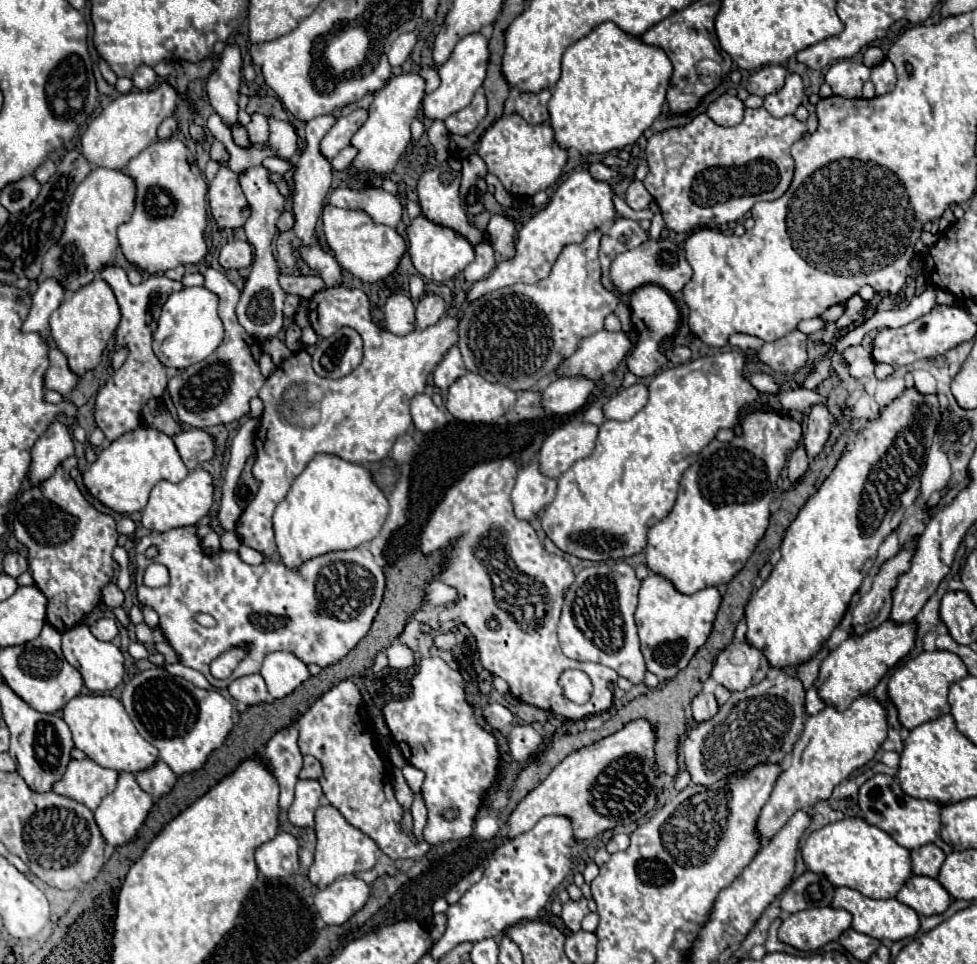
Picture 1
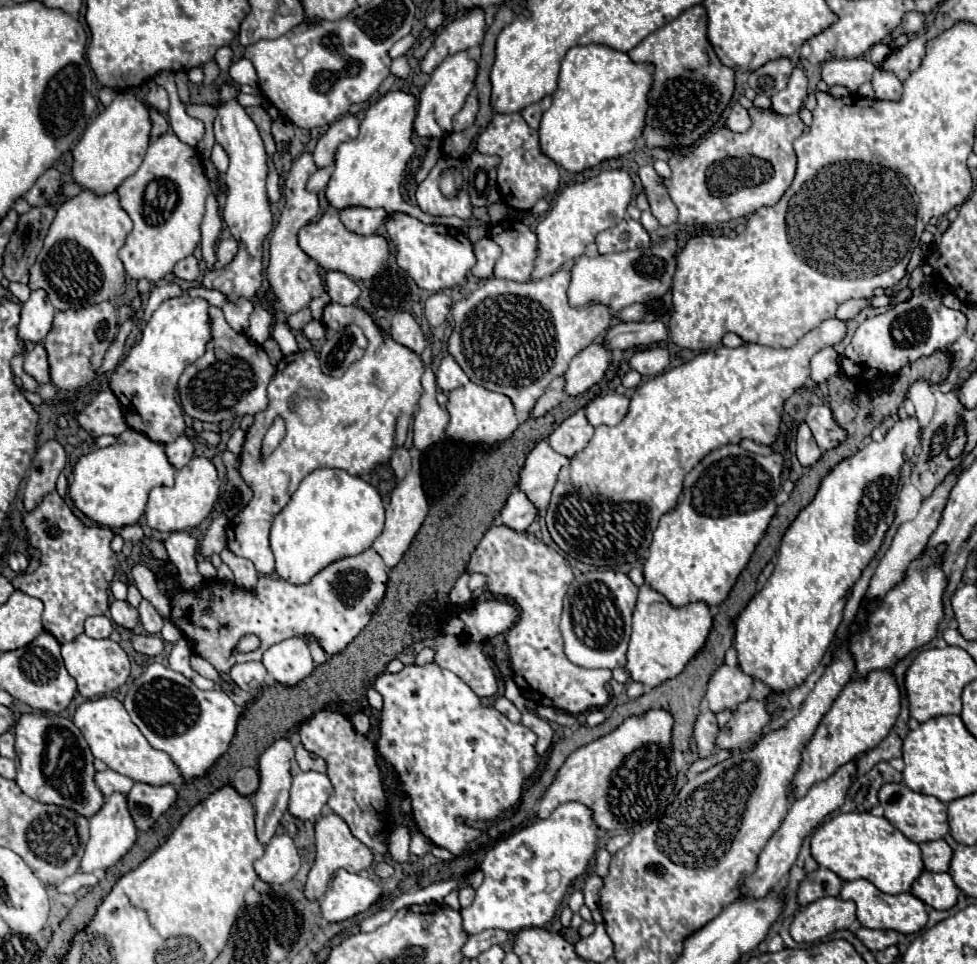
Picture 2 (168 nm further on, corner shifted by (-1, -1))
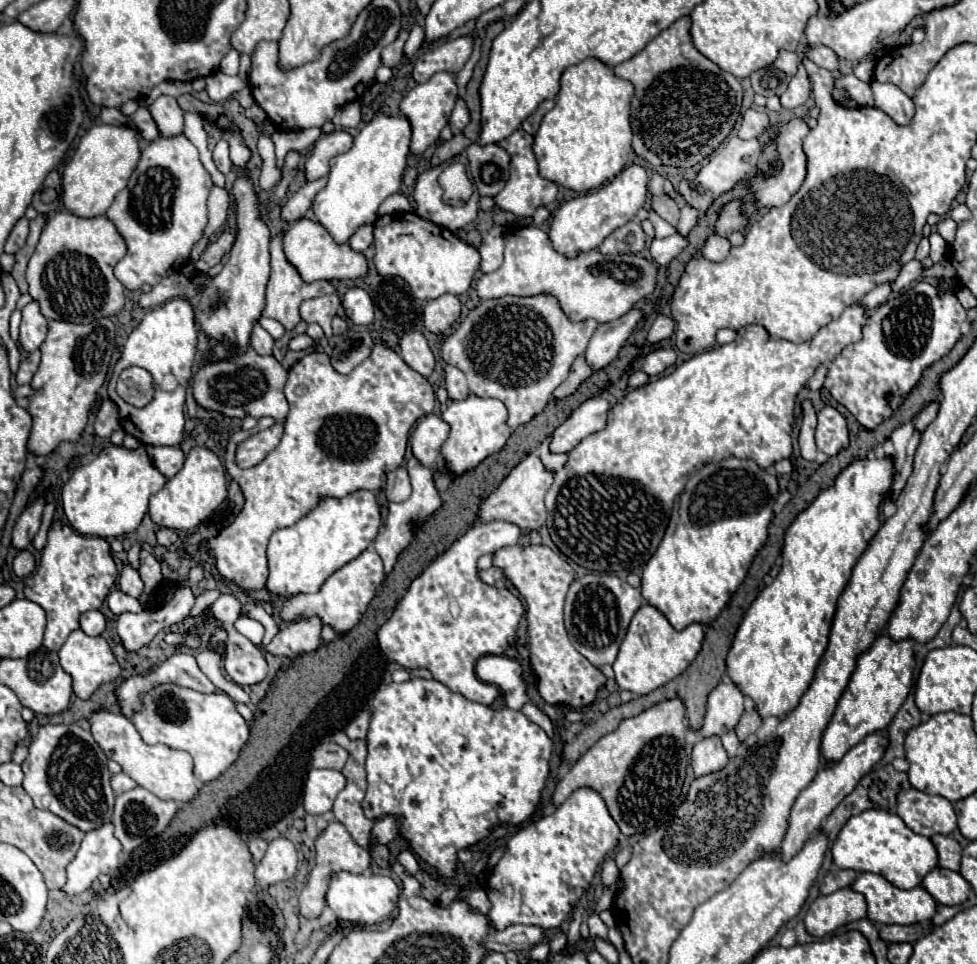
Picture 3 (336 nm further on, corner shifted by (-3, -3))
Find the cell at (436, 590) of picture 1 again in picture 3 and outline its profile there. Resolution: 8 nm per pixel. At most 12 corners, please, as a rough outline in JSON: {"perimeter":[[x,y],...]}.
{"perimeter":[[497,567],[481,571],[479,577],[487,585],[503,583],[503,573]]}

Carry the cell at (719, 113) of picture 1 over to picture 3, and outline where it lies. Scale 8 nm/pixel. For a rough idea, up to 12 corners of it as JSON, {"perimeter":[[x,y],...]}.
{"perimeter":[[747,109],[737,135],[759,137],[769,127],[765,113]]}

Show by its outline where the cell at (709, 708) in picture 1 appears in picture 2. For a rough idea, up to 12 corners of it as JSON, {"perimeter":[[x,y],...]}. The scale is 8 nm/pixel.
{"perimeter":[[703,709],[695,723],[699,759],[715,755],[717,719]]}

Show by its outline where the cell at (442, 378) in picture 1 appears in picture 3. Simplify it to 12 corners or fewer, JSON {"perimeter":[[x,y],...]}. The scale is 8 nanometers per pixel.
{"perimeter":[[445,367],[445,389],[451,399],[469,395],[463,371]]}

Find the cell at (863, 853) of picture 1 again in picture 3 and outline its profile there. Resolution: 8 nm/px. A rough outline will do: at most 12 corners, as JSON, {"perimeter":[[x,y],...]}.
{"perimeter":[[897,815],[849,817],[833,843],[839,869],[919,887],[937,851]]}

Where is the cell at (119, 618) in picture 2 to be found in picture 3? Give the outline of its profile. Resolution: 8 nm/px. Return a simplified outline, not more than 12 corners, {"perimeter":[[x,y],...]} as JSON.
{"perimeter":[[191,567],[165,607],[121,613],[117,633],[125,649],[145,647],[161,629],[183,621],[195,603]]}

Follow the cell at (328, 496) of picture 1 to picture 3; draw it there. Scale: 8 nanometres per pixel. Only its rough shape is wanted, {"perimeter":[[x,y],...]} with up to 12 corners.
{"perimeter":[[367,489],[323,497],[267,547],[267,589],[317,593],[377,537]]}

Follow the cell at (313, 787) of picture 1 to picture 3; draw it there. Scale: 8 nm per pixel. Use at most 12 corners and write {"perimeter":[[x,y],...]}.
{"perimeter":[[311,769],[303,789],[309,815],[333,807],[345,777],[333,769]]}

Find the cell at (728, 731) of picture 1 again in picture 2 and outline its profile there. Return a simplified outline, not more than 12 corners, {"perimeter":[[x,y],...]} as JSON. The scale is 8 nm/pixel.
{"perimeter":[[747,699],[719,731],[719,749],[745,749],[771,727],[763,701]]}

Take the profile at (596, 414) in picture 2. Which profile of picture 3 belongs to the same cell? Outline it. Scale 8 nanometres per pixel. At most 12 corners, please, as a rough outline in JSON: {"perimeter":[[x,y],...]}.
{"perimeter":[[587,399],[553,433],[551,451],[569,453],[605,429],[611,403]]}

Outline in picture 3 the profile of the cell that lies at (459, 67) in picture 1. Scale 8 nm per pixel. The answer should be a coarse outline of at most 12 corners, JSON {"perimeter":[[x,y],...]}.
{"perimeter":[[449,71],[415,85],[399,105],[411,153],[435,145],[449,123],[457,83]]}

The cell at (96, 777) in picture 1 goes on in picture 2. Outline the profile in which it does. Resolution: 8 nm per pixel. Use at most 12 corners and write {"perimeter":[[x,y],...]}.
{"perimeter":[[113,771],[95,775],[95,783],[109,797],[129,793],[135,781]]}

